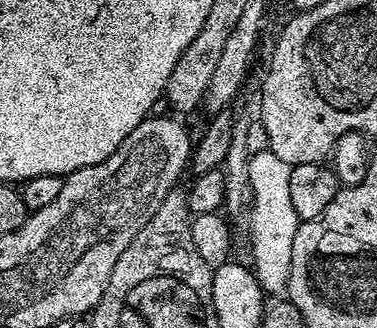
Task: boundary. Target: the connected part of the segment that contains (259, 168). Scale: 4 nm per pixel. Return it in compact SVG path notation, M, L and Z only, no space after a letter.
M267 147L261 153L253 152L248 159L248 178L252 188L252 203L248 217L248 233L252 236L252 261L258 283L264 288L269 298L276 299L287 294L290 279L290 255L294 255L294 235L298 231L301 220L298 211L294 211L294 203L290 203L290 171L288 165L278 155L274 155Z

